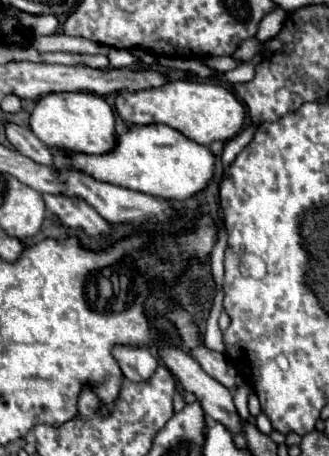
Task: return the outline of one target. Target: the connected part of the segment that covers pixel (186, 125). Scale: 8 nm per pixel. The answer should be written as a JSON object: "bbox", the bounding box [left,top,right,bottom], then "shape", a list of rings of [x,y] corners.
{"bbox":[116,81,246,147],"shape":[[[168,81],[162,87],[154,89],[120,91],[116,95],[116,111],[124,121],[132,125],[164,123],[206,147],[212,141],[232,139],[242,129],[246,117],[244,105],[232,91],[216,83],[196,83],[196,81]]]}

